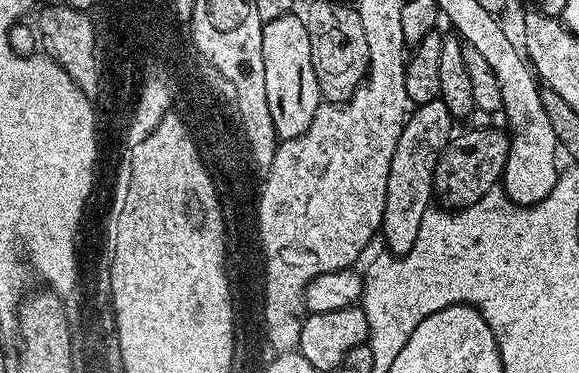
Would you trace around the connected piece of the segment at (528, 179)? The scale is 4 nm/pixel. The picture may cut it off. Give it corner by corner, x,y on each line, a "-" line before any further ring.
529,64
512,74
514,81
514,129
510,139
510,154
502,172
501,188
515,205
540,203
556,187
560,164
560,146
556,131
544,111
540,81

